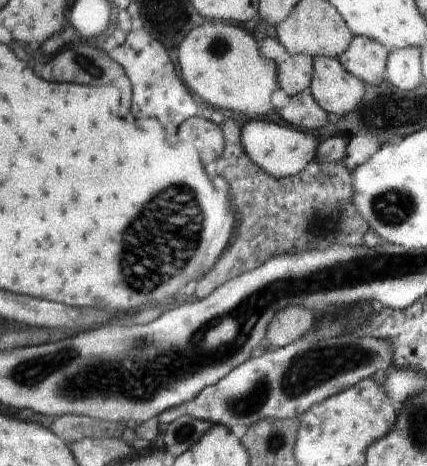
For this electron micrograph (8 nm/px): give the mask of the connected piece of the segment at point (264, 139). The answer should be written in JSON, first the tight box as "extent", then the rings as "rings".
{"extent":[240,119,320,176],"rings":[[[253,119],[243,125],[241,129],[240,137],[244,151],[267,174],[273,176],[295,176],[316,159],[316,152],[320,145],[318,139],[313,137],[313,135],[297,131],[294,127]]]}

